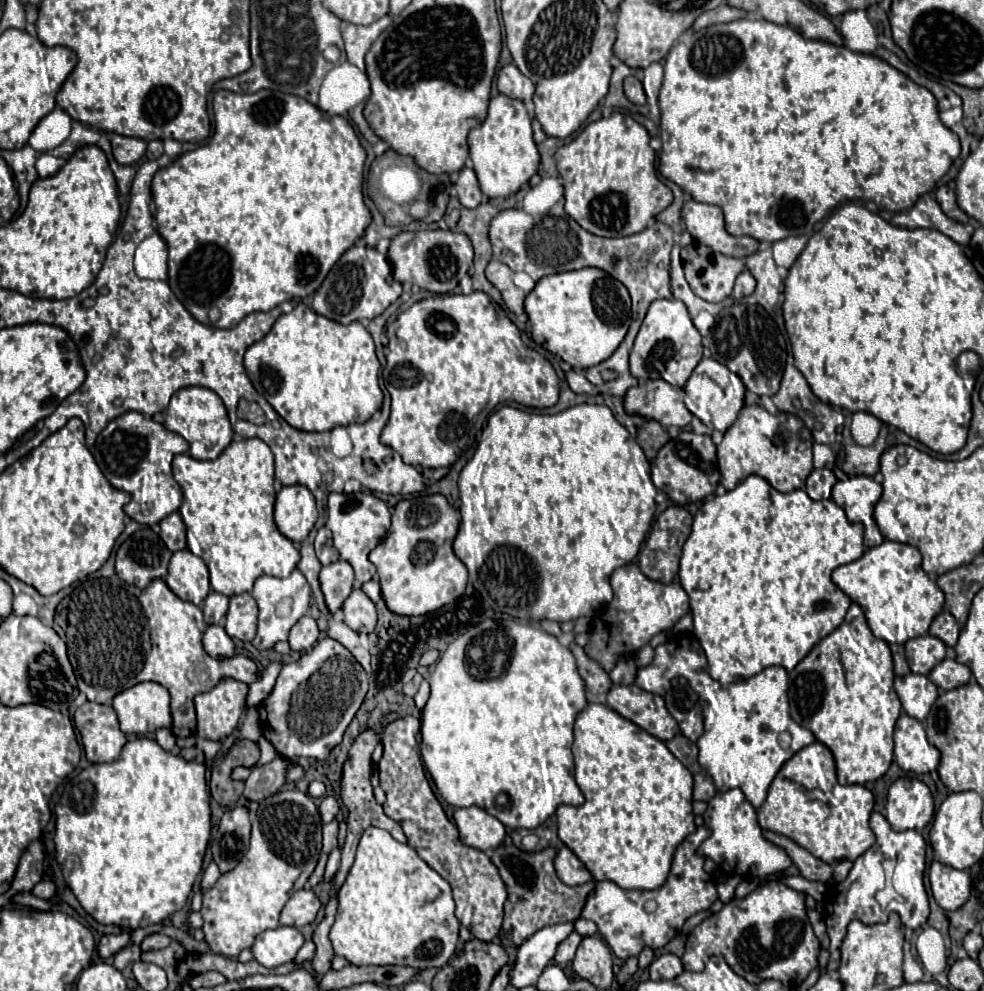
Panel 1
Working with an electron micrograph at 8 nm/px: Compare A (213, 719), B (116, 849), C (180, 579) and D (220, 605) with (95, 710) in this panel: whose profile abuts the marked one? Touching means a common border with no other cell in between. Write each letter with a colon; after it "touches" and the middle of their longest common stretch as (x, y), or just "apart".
A: apart
B: touches (114, 759)
C: apart
D: apart

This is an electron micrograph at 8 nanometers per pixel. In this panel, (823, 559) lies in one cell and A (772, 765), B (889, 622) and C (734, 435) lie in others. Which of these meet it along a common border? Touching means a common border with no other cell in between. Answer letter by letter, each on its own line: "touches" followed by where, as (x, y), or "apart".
A: touches (732, 681)
B: touches (842, 565)
C: touches (768, 482)

